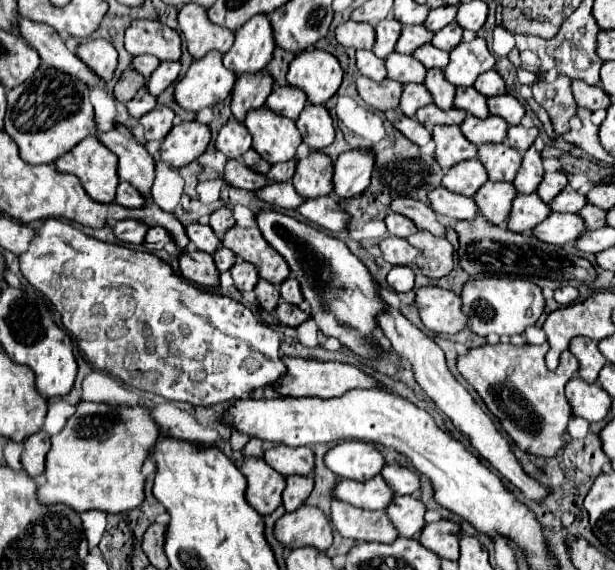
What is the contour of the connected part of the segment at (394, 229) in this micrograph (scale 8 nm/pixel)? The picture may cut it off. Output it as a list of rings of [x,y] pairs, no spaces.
[[[388,213],[386,219],[384,219],[390,235],[394,237],[402,237],[402,239],[408,239],[412,233],[416,233],[416,225],[412,225],[412,221],[408,221],[406,217],[400,217],[396,213]]]

